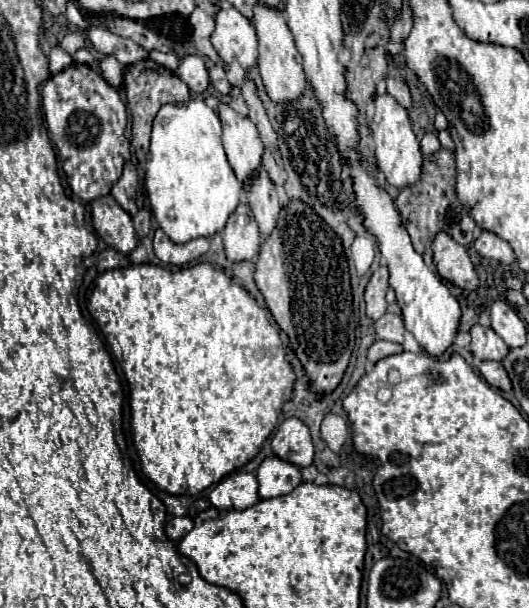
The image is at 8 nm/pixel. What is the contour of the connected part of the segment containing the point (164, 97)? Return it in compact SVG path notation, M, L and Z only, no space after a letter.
M146 59L146 61L138 61L130 67L126 67L124 93L128 99L128 109L132 113L132 147L140 147L140 162L143 162L149 151L152 123L158 109L164 103L190 101L190 91L188 91L188 85L182 83L176 73L170 73L170 69L160 67L152 59Z

